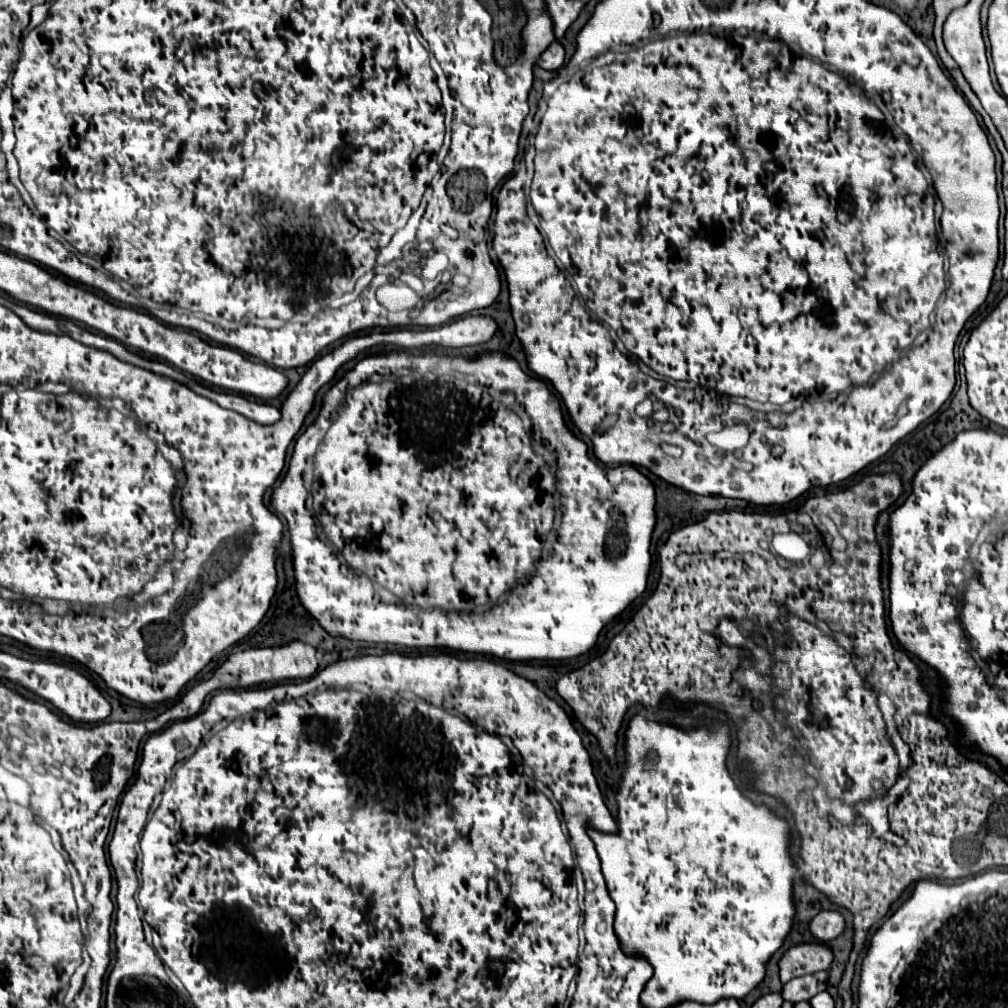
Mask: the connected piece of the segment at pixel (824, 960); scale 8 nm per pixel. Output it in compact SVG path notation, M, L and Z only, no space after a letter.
M806 942L806 944L792 946L780 958L780 980L782 984L786 984L792 978L828 970L832 960L834 960L834 952L824 942Z

